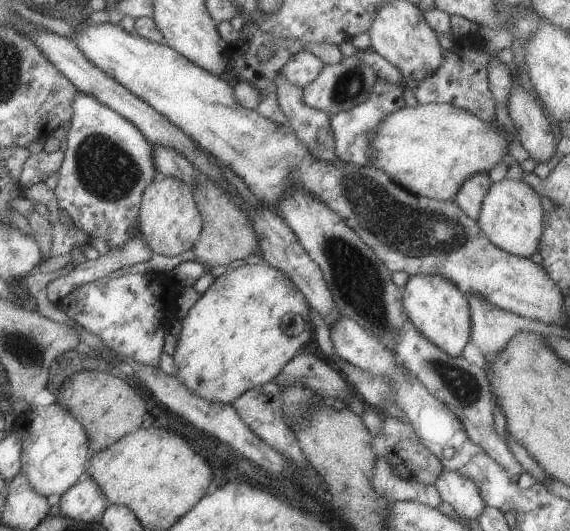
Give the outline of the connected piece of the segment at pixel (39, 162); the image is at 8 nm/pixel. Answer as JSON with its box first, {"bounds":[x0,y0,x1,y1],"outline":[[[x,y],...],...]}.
{"bounds":[19,149,64,188],"outline":[[[61,149],[54,153],[47,153],[44,150],[32,153],[25,161],[19,183],[29,188],[38,182],[45,182],[49,176],[61,168],[63,159],[64,152]]]}

